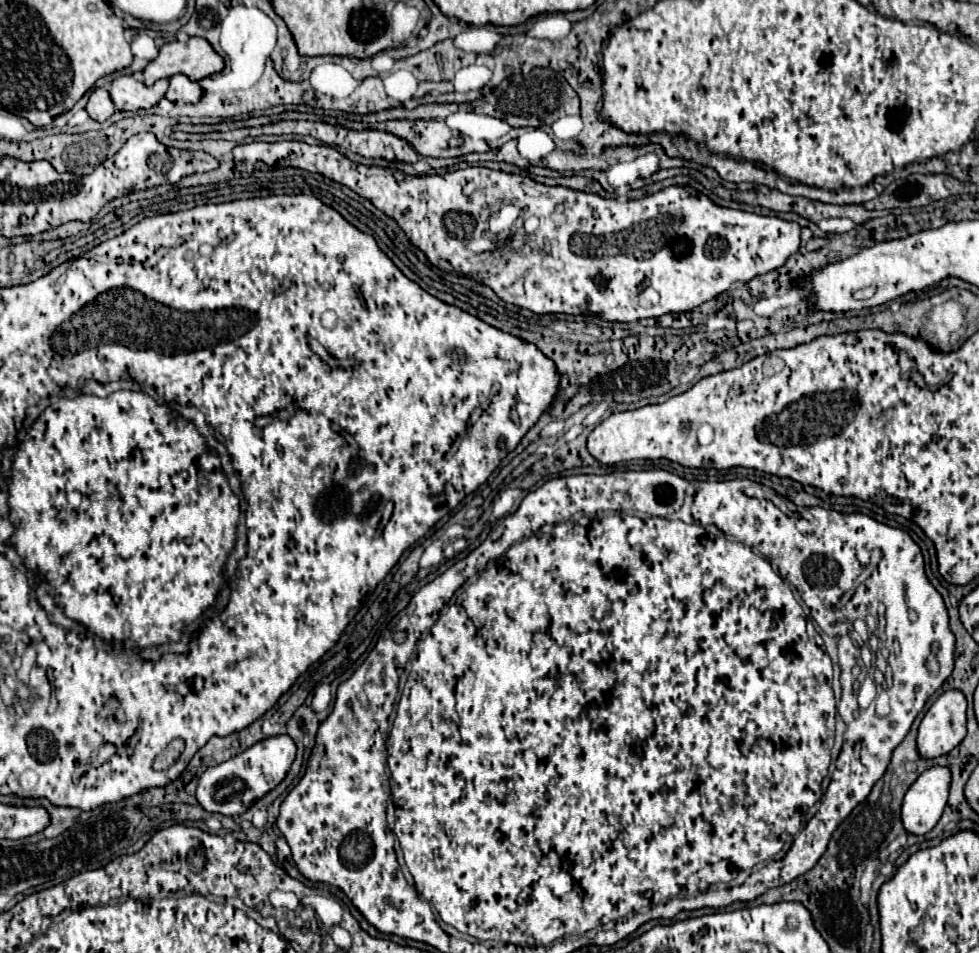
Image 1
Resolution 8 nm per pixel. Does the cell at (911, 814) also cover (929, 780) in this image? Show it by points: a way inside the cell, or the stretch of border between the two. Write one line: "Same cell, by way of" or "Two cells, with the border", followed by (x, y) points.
Same cell, by way of (923, 797)

